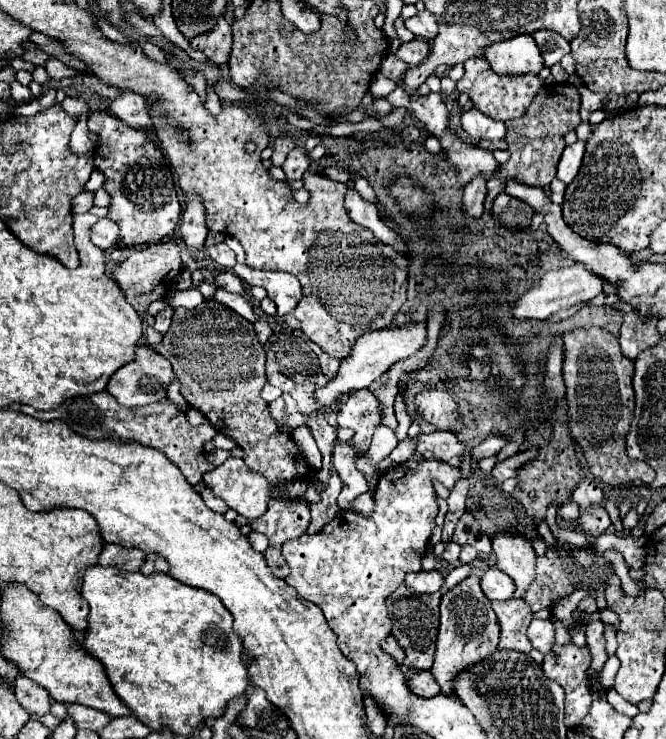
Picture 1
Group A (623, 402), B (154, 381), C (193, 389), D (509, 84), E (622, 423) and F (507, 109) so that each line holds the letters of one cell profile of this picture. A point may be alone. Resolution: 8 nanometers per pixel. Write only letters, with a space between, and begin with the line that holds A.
A E
B
C
D F

